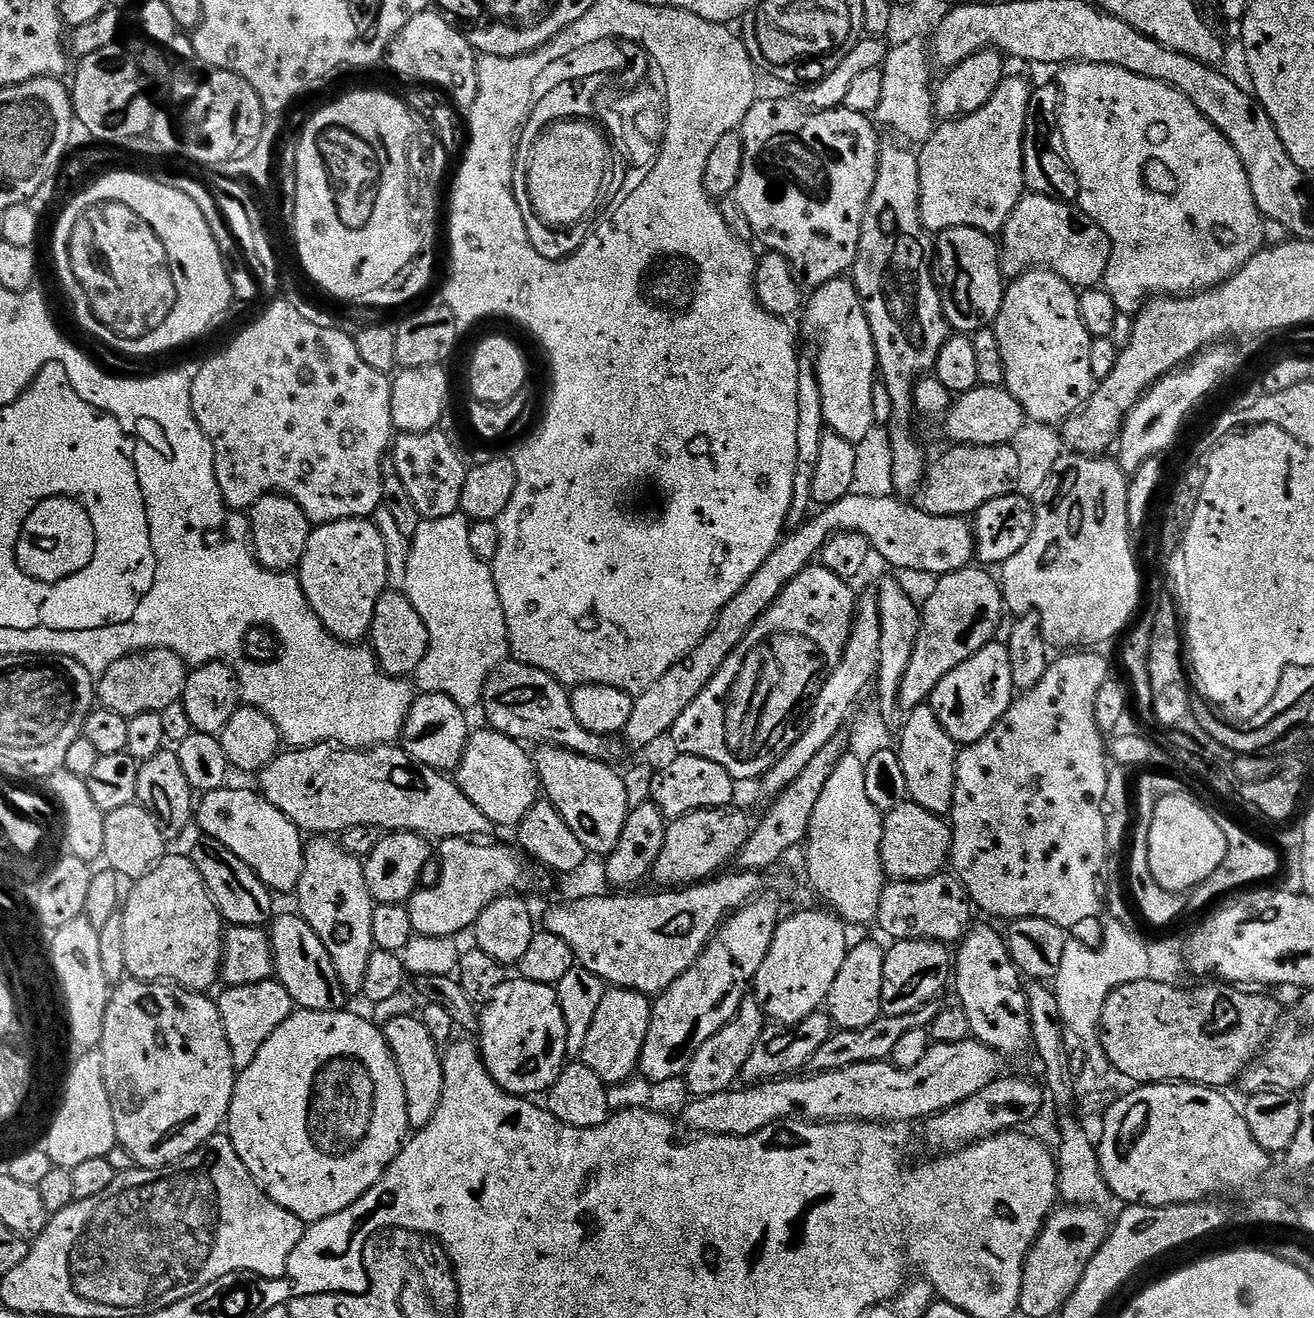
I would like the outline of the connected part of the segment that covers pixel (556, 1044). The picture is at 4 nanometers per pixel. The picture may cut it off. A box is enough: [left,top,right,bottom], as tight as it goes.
[478,978,570,1098]

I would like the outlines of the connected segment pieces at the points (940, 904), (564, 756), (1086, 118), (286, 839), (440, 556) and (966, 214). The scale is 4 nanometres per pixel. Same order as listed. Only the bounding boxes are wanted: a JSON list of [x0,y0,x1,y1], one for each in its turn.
[[875,874,973,946],[534,746,630,858],[1058,64,1265,314],[194,786,305,893],[402,514,510,710],[918,75,1033,234]]

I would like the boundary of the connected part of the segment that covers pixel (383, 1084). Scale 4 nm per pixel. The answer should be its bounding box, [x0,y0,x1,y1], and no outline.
[226,1010,410,1225]

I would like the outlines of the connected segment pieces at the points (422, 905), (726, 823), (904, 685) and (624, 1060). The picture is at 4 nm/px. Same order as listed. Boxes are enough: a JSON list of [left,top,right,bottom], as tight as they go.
[[407,839,528,937],[650,806,750,886],[899,566,1006,710],[578,988,652,1086]]

